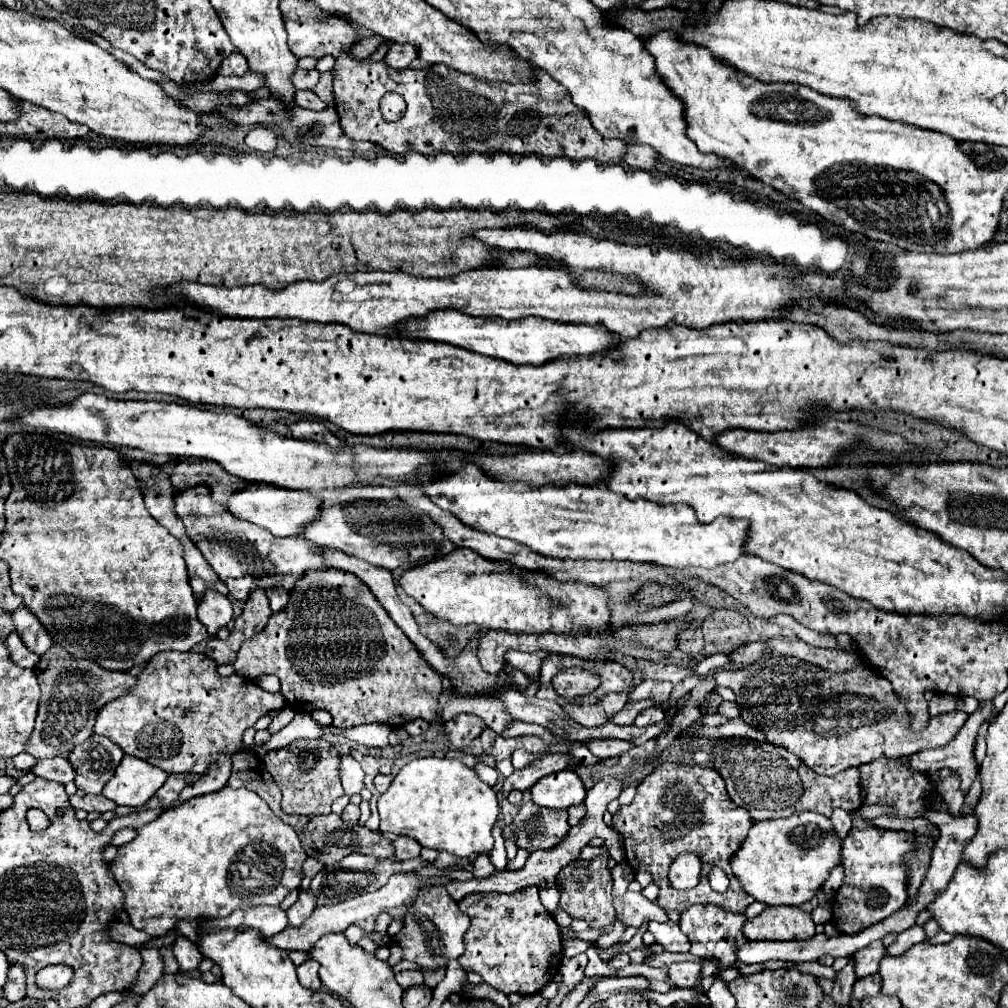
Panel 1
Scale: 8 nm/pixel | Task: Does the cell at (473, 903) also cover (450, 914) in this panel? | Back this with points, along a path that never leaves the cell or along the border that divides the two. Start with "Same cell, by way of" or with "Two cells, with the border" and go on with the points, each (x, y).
Two cells, with the border (457, 959), (465, 952), (464, 936), (466, 935), (468, 928), (471, 926), (470, 917), (465, 912), (462, 912), (462, 910), (460, 910), (458, 903)

